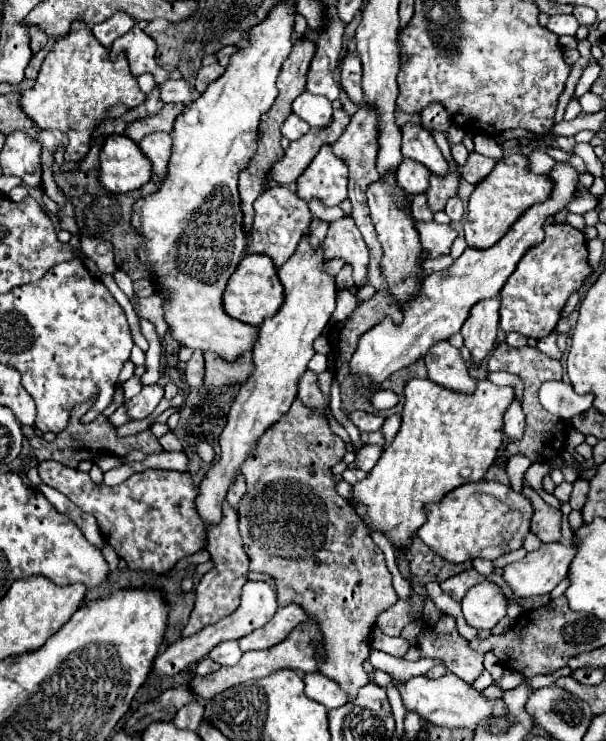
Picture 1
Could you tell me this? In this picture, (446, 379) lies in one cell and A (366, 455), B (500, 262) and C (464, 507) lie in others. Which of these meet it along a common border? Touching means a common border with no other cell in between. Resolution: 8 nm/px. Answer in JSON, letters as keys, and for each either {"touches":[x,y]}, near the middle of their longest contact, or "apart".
{"A":"apart","B":{"touches":[434,344]},"C":"apart"}

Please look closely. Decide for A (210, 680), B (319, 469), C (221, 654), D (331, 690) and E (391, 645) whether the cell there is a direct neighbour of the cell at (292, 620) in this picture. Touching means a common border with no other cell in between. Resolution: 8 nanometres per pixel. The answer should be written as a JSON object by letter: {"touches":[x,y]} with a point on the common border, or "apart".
{"A":{"touches":[278,642]},"B":{"touches":[297,604]},"C":{"touches":[239,646]},"D":"apart","E":"apart"}

